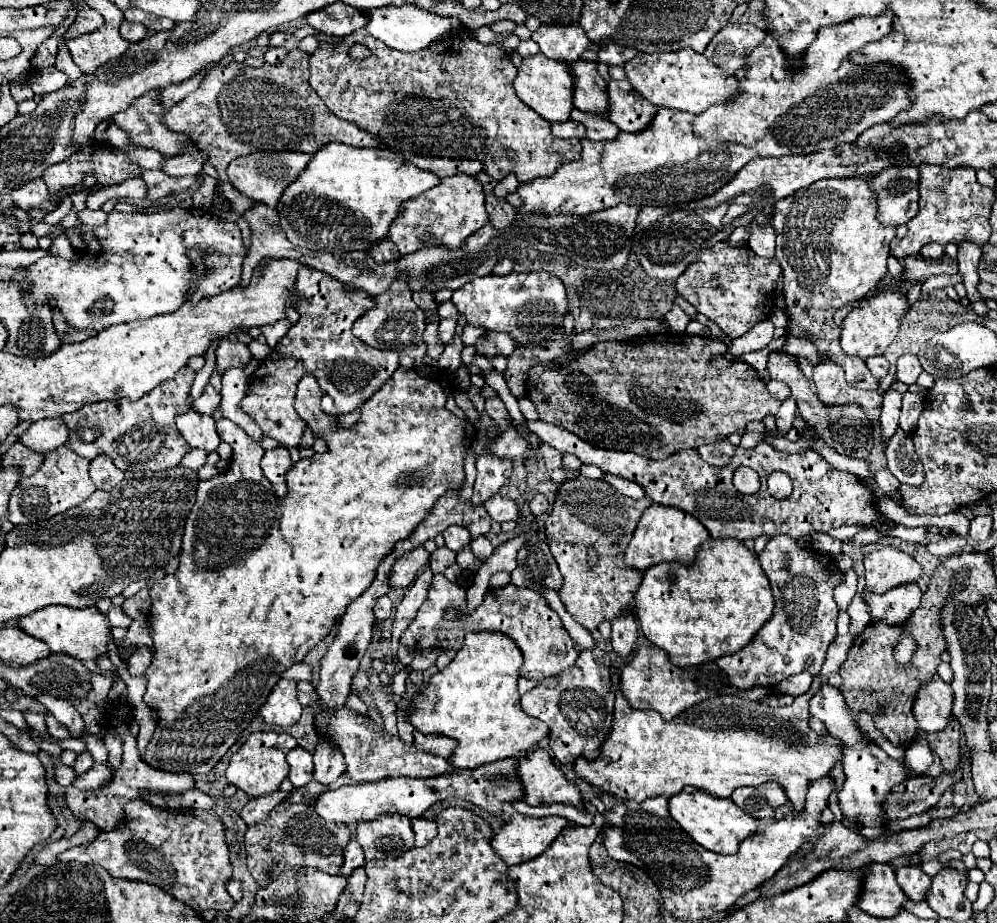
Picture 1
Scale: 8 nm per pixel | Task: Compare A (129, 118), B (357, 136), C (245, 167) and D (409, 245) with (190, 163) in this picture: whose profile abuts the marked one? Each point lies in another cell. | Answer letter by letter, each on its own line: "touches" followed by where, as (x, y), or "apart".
A: touches (172, 156)
B: touches (204, 153)
C: apart
D: apart

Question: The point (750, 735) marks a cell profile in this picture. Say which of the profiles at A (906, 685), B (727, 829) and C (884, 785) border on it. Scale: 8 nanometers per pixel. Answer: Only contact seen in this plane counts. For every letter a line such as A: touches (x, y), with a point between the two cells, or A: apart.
A: touches (847, 655)
B: touches (702, 790)
C: touches (837, 741)

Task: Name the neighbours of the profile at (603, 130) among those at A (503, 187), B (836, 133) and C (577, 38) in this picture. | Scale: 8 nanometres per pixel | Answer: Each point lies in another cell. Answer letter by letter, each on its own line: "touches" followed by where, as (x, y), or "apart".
A: apart
B: touches (602, 140)
C: apart

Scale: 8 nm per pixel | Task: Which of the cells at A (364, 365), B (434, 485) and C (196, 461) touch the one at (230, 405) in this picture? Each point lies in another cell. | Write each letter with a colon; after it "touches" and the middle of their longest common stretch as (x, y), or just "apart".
A: touches (250, 415)
B: touches (242, 429)
C: apart

